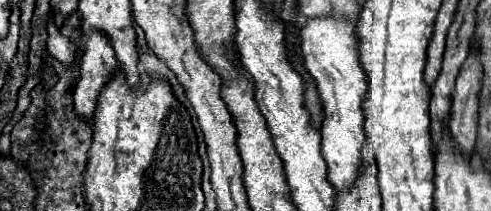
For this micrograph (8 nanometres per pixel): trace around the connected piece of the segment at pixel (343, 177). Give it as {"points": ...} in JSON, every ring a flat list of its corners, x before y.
{"points":[[312,18,302,30,302,52,306,60,308,72,318,82,318,92,324,106,324,124,322,124,322,156,328,164,328,180,336,190,350,190,356,184,364,170,364,150,366,150,366,132,362,130,362,122,366,122,366,114,362,114,362,102,366,100,366,72,362,70,362,62,356,50,354,40,354,22,342,22,336,18]]}

